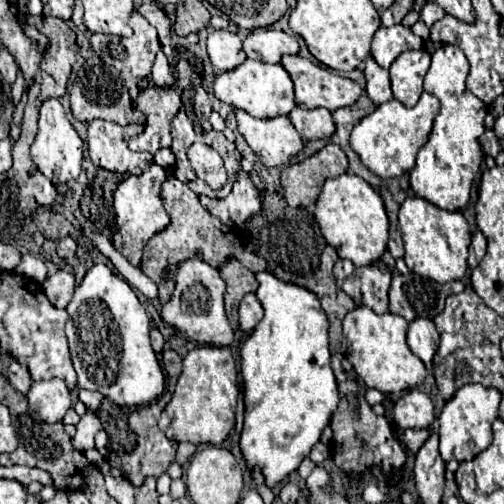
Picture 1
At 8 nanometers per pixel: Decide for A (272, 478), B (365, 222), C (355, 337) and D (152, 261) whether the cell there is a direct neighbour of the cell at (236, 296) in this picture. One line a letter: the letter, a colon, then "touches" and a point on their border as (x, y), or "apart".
A: touches (257, 282)
B: apart
C: apart
D: touches (240, 263)

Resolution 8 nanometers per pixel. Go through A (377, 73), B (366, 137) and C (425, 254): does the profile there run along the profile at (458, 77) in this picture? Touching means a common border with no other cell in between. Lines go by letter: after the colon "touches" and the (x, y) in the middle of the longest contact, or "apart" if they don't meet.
A: apart
B: touches (431, 127)
C: touches (435, 204)

